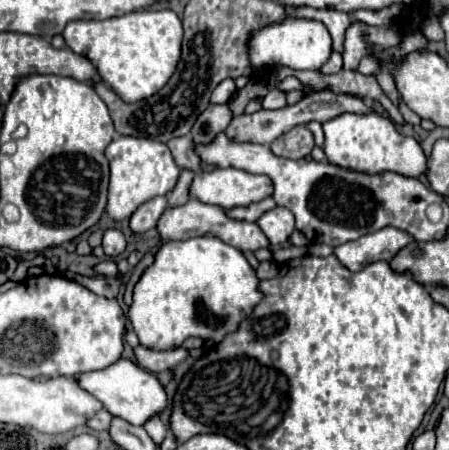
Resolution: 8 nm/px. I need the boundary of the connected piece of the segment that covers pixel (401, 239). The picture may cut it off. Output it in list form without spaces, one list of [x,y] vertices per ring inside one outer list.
[[[383,227],[375,233],[359,237],[357,241],[347,241],[335,247],[335,255],[349,271],[361,271],[375,261],[391,261],[397,251],[411,241],[413,237],[401,229]]]

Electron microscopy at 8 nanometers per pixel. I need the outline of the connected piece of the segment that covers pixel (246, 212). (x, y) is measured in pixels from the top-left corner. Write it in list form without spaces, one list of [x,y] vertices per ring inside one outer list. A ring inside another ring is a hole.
[[[267,197],[267,199],[259,201],[259,203],[251,203],[249,207],[235,207],[235,209],[231,209],[231,211],[227,211],[227,215],[233,217],[233,219],[257,221],[265,211],[269,211],[269,209],[273,209],[273,207],[275,207],[273,197]]]

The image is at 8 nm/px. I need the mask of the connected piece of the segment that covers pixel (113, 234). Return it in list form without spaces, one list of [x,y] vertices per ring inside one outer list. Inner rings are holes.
[[[107,229],[103,235],[103,251],[107,257],[117,257],[125,251],[125,237],[121,235],[121,231],[115,229]]]

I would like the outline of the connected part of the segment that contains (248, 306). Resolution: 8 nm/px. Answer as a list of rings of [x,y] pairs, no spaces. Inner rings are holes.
[[[191,237],[181,241],[167,241],[159,247],[153,265],[143,271],[133,289],[133,303],[127,317],[141,345],[155,351],[169,351],[181,347],[189,337],[221,343],[225,335],[233,333],[233,329],[237,329],[237,325],[249,317],[249,313],[253,313],[253,307],[261,301],[261,297],[263,293],[259,291],[257,273],[239,249],[215,237]]]

